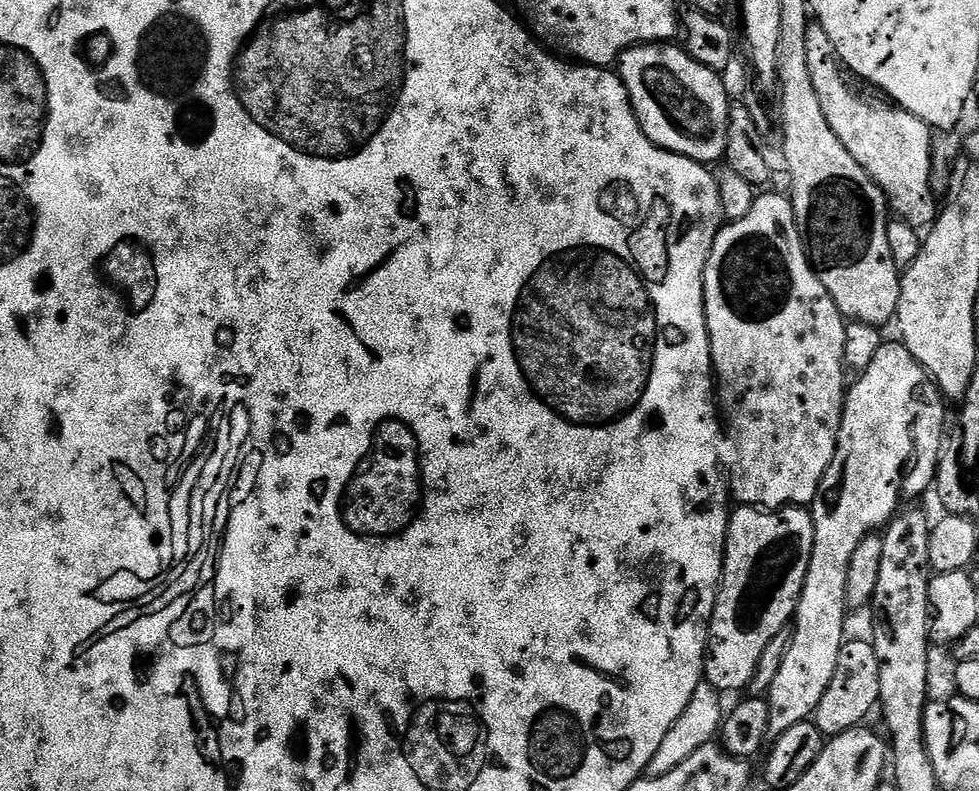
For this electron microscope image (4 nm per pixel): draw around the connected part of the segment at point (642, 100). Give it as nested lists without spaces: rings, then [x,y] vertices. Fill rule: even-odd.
[[[662,43],[638,44],[622,53],[618,61],[618,77],[626,86],[634,114],[650,142],[676,156],[685,156],[705,166],[719,165],[725,159],[730,99],[720,81],[723,80],[721,73],[702,66],[702,62],[694,62],[683,47]]]

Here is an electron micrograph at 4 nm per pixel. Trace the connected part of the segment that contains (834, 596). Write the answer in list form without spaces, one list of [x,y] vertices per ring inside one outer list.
[[[885,342],[878,350],[877,356],[874,357],[874,362],[870,362],[870,366],[866,366],[866,374],[862,374],[862,378],[855,381],[847,389],[844,398],[844,413],[842,414],[842,422],[840,423],[840,433],[838,434],[838,442],[836,443],[836,453],[826,470],[826,474],[822,478],[822,482],[818,486],[818,494],[812,499],[810,505],[812,521],[814,522],[814,550],[810,558],[810,570],[806,574],[806,582],[802,586],[802,594],[796,607],[794,627],[792,628],[793,638],[789,643],[789,648],[785,652],[781,669],[778,670],[773,684],[766,693],[768,709],[770,710],[770,728],[768,734],[772,738],[786,734],[786,730],[790,730],[790,726],[798,726],[798,722],[812,720],[818,702],[822,702],[822,694],[826,694],[826,686],[830,686],[830,678],[834,678],[834,666],[838,666],[838,650],[842,650],[846,639],[846,633],[844,633],[844,612],[847,613],[849,611],[846,574],[850,570],[850,562],[854,558],[854,550],[858,550],[858,542],[862,542],[862,538],[873,535],[877,530],[883,529],[887,525],[888,521],[896,515],[898,509],[901,507],[900,499],[912,500],[915,496],[922,495],[927,488],[929,491],[933,487],[936,478],[936,469],[940,467],[942,449],[946,444],[946,441],[944,441],[945,397],[942,395],[940,389],[936,387],[935,380],[916,361],[914,354],[910,354],[910,350],[904,343],[895,343]]]

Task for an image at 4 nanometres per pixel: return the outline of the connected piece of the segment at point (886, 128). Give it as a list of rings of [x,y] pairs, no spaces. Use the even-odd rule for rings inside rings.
[[[815,22],[809,23],[806,30],[806,55],[810,82],[814,82],[814,90],[818,90],[818,102],[822,105],[826,122],[830,122],[830,130],[838,134],[838,142],[850,150],[854,162],[858,162],[858,166],[862,166],[882,189],[889,209],[917,230],[935,224],[938,197],[930,182],[933,129],[899,106],[871,104],[863,100],[840,77],[841,69],[834,46],[830,38],[826,38],[826,30]]]

